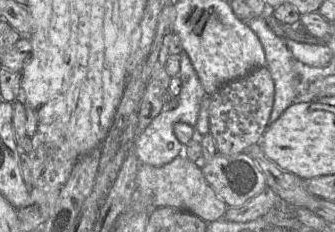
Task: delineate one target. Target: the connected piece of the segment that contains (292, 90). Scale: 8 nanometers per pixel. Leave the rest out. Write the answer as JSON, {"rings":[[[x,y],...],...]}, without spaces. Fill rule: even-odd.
{"rings":[[[252,17],[243,22],[252,29],[261,42],[265,52],[266,67],[274,81],[274,102],[269,117],[269,124],[272,124],[295,102],[300,91],[305,90],[308,85],[303,85],[295,72],[296,59],[285,41],[270,29],[263,17]]]}

